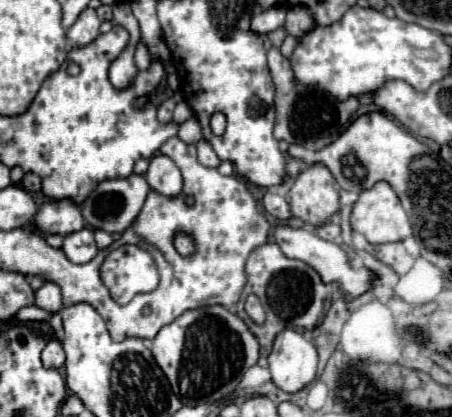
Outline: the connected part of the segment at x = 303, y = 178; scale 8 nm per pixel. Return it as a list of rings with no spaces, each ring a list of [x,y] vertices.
[[[319,163],[303,171],[289,191],[291,215],[313,227],[325,225],[339,213],[339,193],[333,183],[333,175]]]

